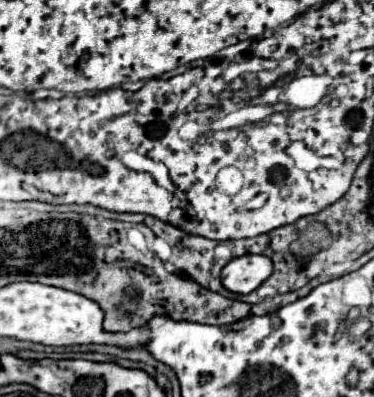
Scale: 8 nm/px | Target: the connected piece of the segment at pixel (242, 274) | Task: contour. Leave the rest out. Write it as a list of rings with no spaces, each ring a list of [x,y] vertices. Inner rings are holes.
[[[245,255],[231,259],[221,271],[221,283],[231,293],[247,295],[269,279],[273,263],[265,255]]]

